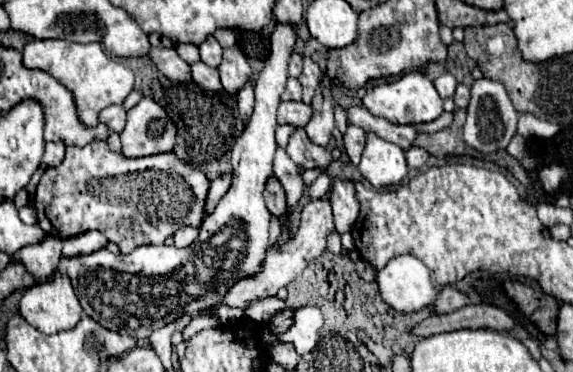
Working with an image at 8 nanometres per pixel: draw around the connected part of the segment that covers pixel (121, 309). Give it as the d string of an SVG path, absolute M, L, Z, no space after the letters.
M276 23L270 39L270 57L254 81L254 111L232 149L232 187L214 213L204 219L196 245L186 249L146 245L134 249L130 255L112 255L108 249L100 249L82 257L60 259L58 271L70 277L84 313L102 327L134 339L150 337L152 331L168 325L180 315L194 315L204 309L206 293L226 293L238 279L260 271L260 263L269 247L270 211L266 209L264 189L266 181L274 177L272 163L278 147L274 137L278 127L276 113L288 81L288 61L298 39L296 27L290 23Z

